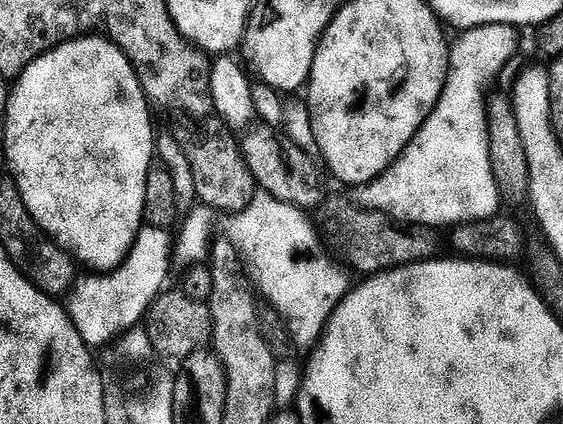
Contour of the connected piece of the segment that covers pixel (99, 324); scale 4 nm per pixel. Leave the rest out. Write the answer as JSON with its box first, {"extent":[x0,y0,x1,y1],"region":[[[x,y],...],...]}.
{"extent":[66,227,174,348],"region":[[[141,227],[128,256],[117,268],[103,274],[81,275],[71,286],[66,296],[68,316],[90,346],[98,348],[114,336],[123,337],[147,315],[153,300],[167,285],[168,260],[170,264],[174,252],[173,237],[168,235],[166,228]]]}

